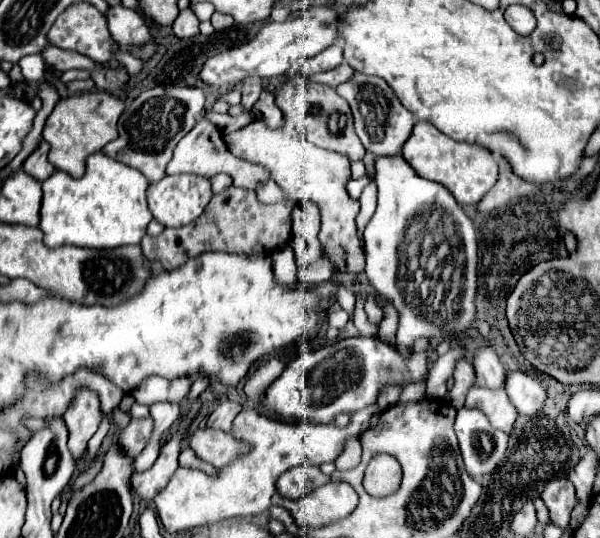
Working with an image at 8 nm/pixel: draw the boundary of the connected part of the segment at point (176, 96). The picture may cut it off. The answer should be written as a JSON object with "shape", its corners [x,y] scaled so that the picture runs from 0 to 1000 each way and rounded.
{"shape":[[[258,162],[238,169],[228,184],[212,191],[195,225],[198,255],[172,273],[178,292],[188,292],[222,314],[232,314],[252,340],[275,325],[275,307],[298,258],[318,243],[328,217],[338,210],[342,177],[325,162]]]}

